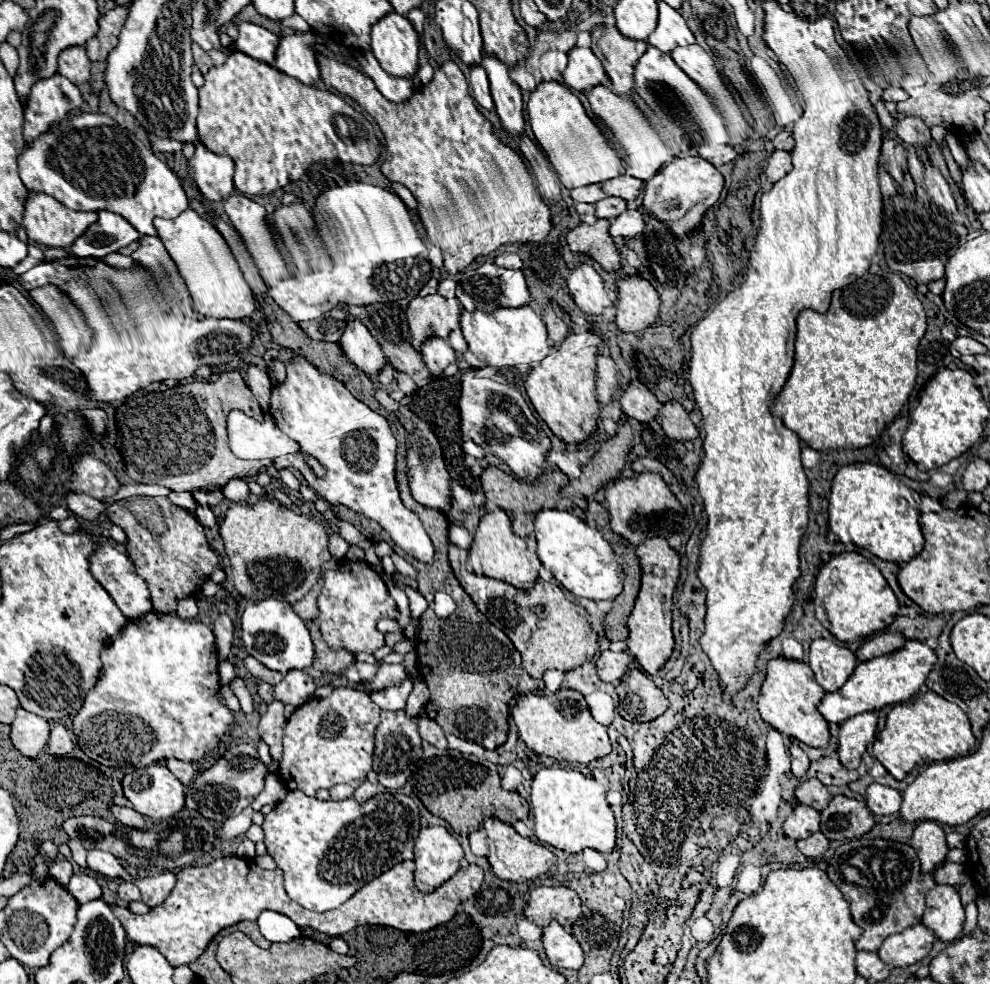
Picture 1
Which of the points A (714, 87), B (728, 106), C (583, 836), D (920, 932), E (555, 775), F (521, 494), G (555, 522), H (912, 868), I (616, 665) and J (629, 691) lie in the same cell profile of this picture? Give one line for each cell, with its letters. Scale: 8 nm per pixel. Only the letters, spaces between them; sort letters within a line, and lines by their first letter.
A B
C E
D
F
G
H
I
J

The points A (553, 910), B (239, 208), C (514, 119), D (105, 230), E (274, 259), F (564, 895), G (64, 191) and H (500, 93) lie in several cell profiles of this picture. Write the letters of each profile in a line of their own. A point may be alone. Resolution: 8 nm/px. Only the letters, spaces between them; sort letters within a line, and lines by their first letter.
A F
B E
C H
D
G

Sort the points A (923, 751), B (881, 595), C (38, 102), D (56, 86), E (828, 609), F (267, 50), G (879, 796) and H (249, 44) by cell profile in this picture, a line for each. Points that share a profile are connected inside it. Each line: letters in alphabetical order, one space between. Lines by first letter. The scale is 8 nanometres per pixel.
A
B E
C D
F H
G

